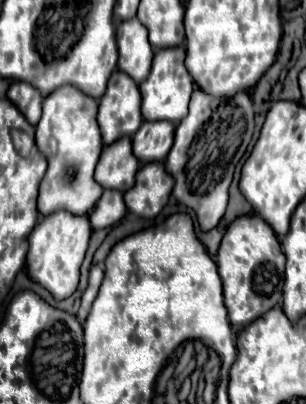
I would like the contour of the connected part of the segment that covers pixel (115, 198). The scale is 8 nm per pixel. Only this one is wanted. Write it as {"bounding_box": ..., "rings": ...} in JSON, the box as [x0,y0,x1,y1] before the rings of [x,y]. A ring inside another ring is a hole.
{"bounding_box":[88,190,126,230],"rings":[[[104,190],[102,198],[98,200],[96,208],[88,214],[88,218],[90,218],[92,228],[100,230],[100,228],[110,228],[124,214],[126,214],[126,208],[124,208],[124,200],[122,200],[122,192]]]}

